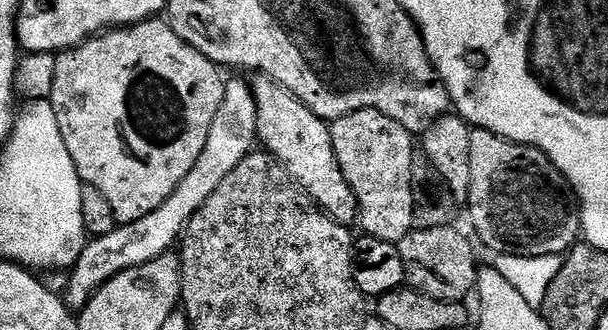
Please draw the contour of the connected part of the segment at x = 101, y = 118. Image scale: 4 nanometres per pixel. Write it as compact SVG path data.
M159 17L134 26L105 30L55 57L50 101L58 120L58 132L62 132L66 152L70 152L81 182L98 188L106 196L117 223L137 222L142 216L150 216L186 180L186 172L194 168L198 156L202 156L202 148L206 148L210 124L214 124L214 116L218 116L224 99L226 78L220 75L221 67L190 48Z

